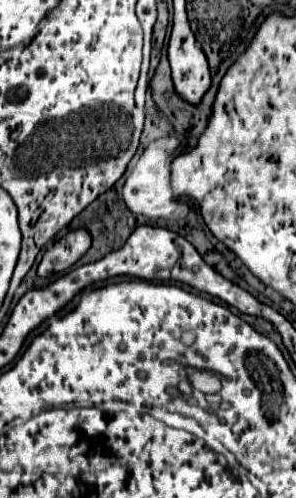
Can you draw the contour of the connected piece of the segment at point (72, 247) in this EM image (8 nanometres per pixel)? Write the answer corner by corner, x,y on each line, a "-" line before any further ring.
69,229
63,237
59,237
53,245
49,245
43,253
37,273
47,277
51,273
67,271
81,255
91,247
91,233
87,229

